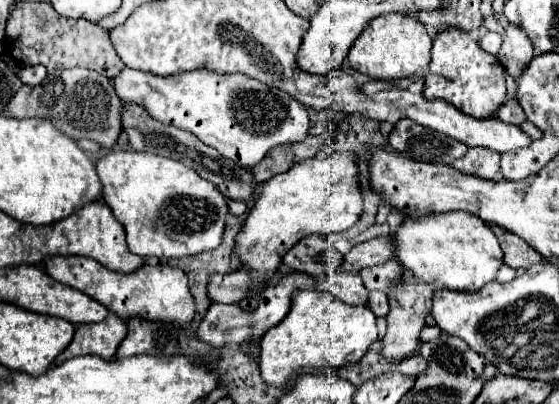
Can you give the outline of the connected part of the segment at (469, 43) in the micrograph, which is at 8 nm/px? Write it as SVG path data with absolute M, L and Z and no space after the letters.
M447 27L435 35L423 97L427 97L429 101L443 99L455 105L465 115L489 119L505 103L505 95L507 95L505 69L503 65L499 65L499 59L495 55L485 53L469 33L459 29Z

